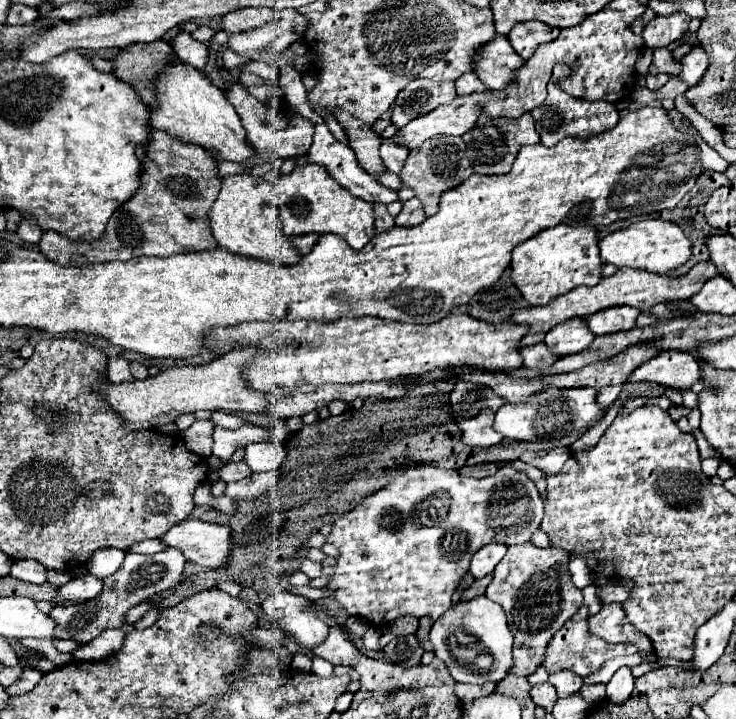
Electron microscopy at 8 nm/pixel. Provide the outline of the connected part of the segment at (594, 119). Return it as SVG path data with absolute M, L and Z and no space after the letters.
M558 64L554 68L554 74L552 74L552 80L548 84L548 96L546 100L542 102L542 106L534 108L532 110L532 116L534 116L534 122L536 122L536 130L542 138L542 144L552 148L556 146L560 140L568 138L568 136L574 136L574 138L590 138L590 136L596 136L600 132L606 132L610 128L614 128L620 120L620 112L614 104L610 102L604 102L604 100L598 100L598 102L588 102L588 100L582 100L582 98L574 98L570 94L566 94L562 88L560 88L560 80L564 80L566 76L570 76L570 68L566 64Z

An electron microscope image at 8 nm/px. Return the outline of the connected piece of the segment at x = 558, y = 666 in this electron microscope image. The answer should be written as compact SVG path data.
M584 604L574 618L570 618L570 622L566 622L566 626L562 626L562 630L558 630L558 634L554 634L554 638L550 640L550 646L546 650L546 658L544 658L544 666L548 670L548 674L560 672L560 670L570 670L578 676L590 676L592 672L596 672L608 658L616 656L634 654L634 646L628 644L606 644L604 640L598 640L590 634L588 630L588 606Z

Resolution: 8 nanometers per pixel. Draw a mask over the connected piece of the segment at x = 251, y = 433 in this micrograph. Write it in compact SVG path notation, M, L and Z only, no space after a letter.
M240 426L236 430L226 430L226 428L214 428L214 446L212 446L212 454L222 458L222 460L230 460L230 456L238 450L244 448L252 442L264 442L268 438L266 428L260 426Z

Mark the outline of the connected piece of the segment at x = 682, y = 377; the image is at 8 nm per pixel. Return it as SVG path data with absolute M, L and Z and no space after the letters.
M666 350L638 366L628 382L656 382L674 390L688 390L700 378L700 366L694 360L692 352Z

